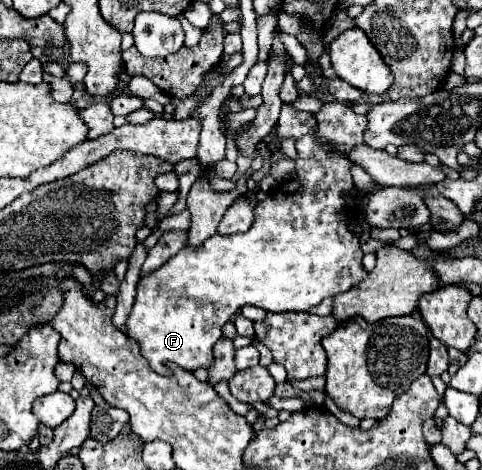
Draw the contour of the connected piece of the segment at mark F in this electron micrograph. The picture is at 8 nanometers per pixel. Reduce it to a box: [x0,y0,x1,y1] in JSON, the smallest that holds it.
[127,102,365,374]

